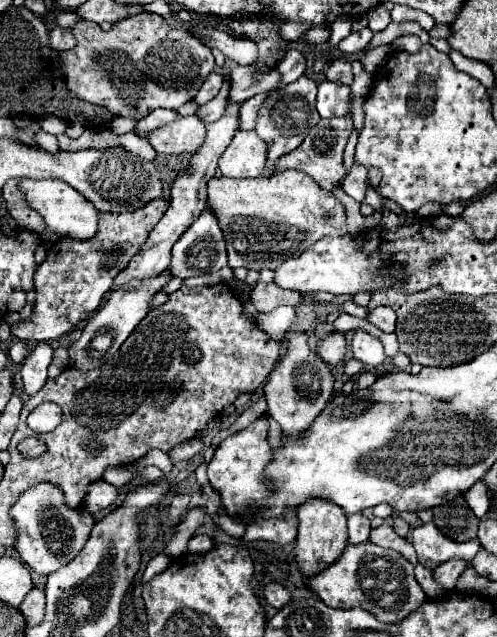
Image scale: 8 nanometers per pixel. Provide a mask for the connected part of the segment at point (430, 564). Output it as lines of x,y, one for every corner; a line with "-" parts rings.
433,522
415,526
413,534
411,534
411,542
417,550
419,564
423,564
431,570
451,558
465,558
467,562
471,562
471,558
479,552
477,538
473,538
469,542
449,540
437,530
437,526
433,526

